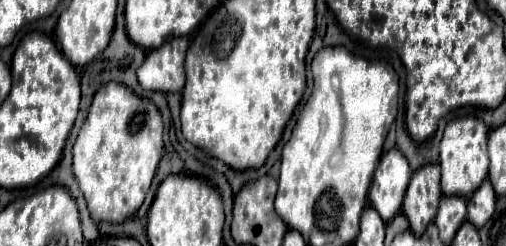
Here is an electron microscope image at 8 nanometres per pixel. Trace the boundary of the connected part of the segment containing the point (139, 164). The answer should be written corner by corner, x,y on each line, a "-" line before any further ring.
109,81
93,95
87,119
73,145
73,173
95,221
123,221
133,217
141,207
145,193
155,177
155,169
163,155
163,121
153,101
137,97
123,83

